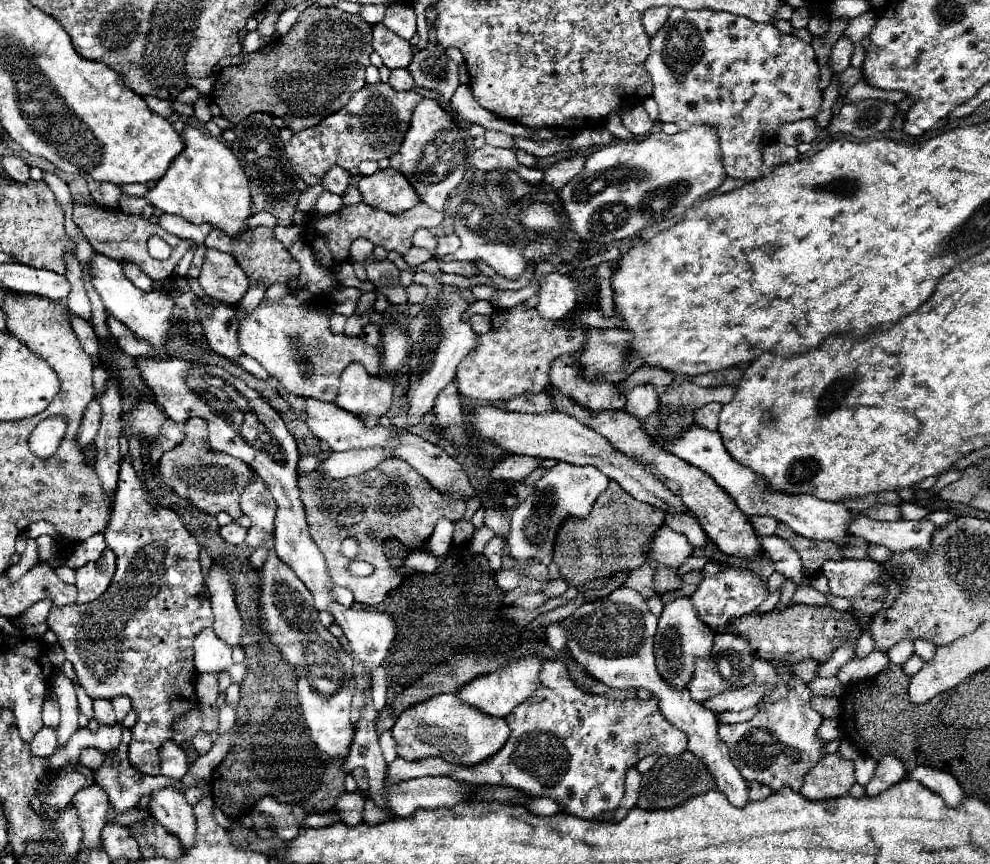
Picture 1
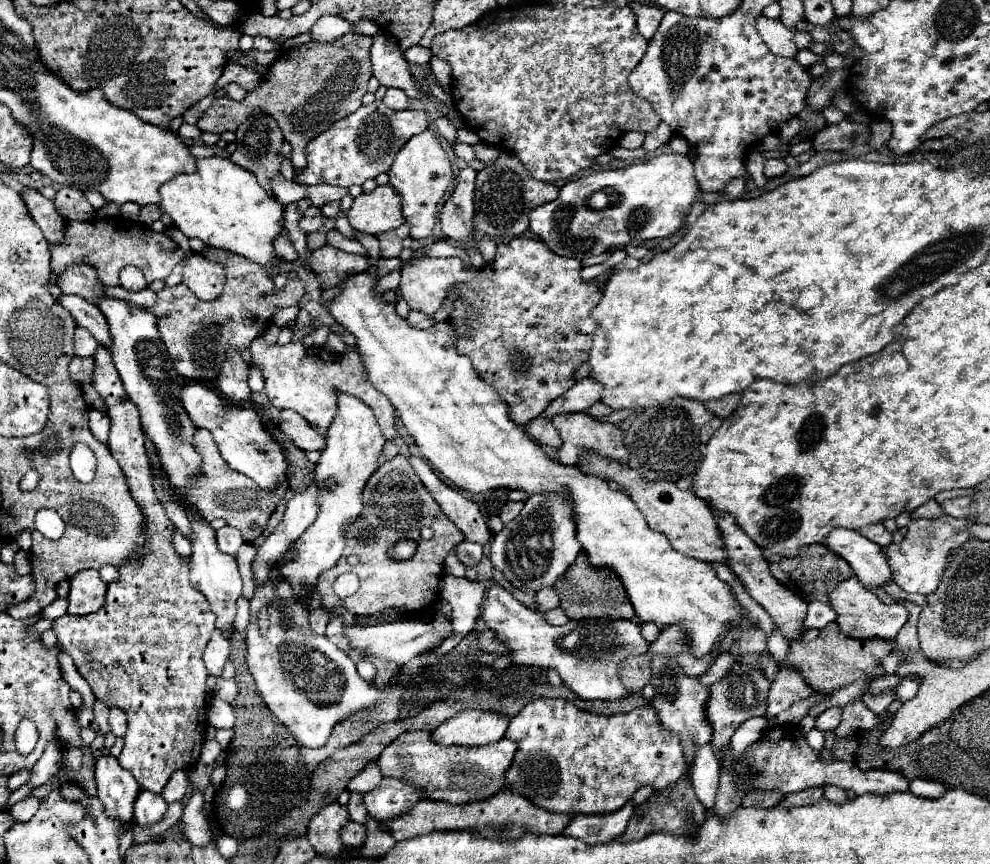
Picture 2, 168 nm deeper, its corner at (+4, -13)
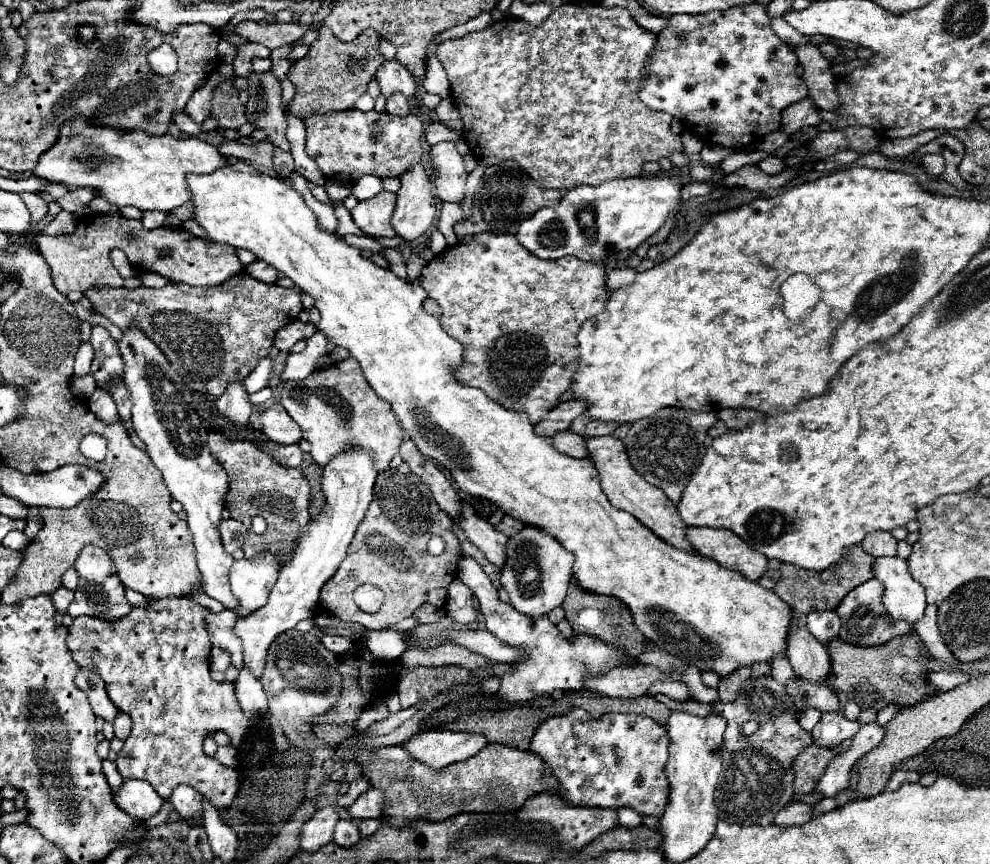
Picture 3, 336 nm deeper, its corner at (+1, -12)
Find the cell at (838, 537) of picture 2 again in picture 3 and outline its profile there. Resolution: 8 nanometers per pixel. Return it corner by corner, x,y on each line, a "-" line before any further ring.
875,557
871,565
873,577
883,583
883,605
893,619
915,623
925,611
925,591
911,577
907,561
901,557

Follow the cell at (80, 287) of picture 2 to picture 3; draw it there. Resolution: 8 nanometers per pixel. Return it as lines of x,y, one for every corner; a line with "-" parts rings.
247,271
237,273
227,279
223,285
213,289
189,287
189,285
165,285
161,289
125,289
125,287
91,287
91,291
83,291
83,295
93,303
93,309
115,323
121,331
129,327
133,319
145,335
151,335
151,341
167,355
171,365
179,371
185,385
191,391
221,395
225,387
235,379
245,379
253,367
269,353
273,345
273,337
277,329
297,319
297,313
303,309
301,291
299,289
281,289
279,285
263,283
251,277

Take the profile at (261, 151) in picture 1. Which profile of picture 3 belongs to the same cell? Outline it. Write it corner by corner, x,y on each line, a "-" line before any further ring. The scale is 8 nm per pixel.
271,71
251,73
245,117
255,125
255,129
263,129
267,133
267,141
283,151
289,151
289,141
285,137
287,113
281,99
281,85

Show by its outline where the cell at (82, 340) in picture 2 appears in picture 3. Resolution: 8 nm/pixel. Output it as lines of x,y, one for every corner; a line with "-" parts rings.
83,341
77,355
75,355
75,375
87,375
91,369
91,361
93,361
91,343

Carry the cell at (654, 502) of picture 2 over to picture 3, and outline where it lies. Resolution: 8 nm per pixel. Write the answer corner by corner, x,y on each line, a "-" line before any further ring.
687,527
687,539
691,539
691,545
699,555
713,559
725,569
739,571
751,581
757,581
767,569
767,557
751,549
733,531
723,527

